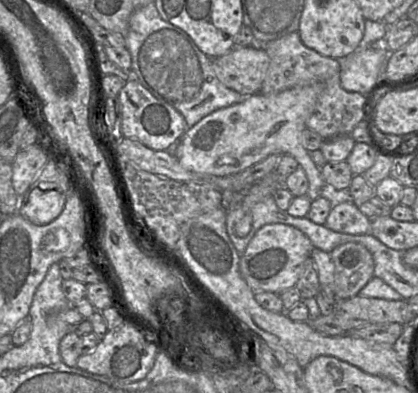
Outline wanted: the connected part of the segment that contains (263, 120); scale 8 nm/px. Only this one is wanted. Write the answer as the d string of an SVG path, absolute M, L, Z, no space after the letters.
M312 85L268 95L253 94L239 103L208 114L192 127L188 127L171 151L184 168L217 177L241 172L269 155L290 155L306 173L309 183L306 193L308 198L314 200L320 195L331 195L321 170L301 144L306 119L313 111L318 96L319 87Z

